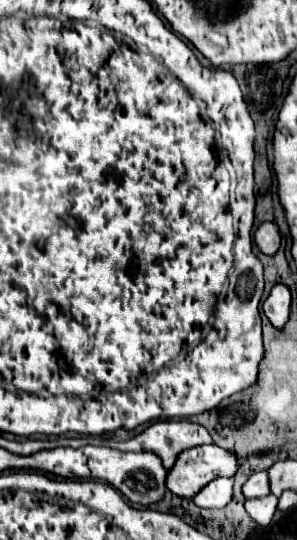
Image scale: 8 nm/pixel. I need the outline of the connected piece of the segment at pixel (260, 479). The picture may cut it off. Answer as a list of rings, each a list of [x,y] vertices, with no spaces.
[[[257,472],[257,474],[253,474],[253,476],[245,482],[245,486],[243,486],[243,494],[245,494],[245,498],[261,498],[261,496],[271,494],[267,472]]]

